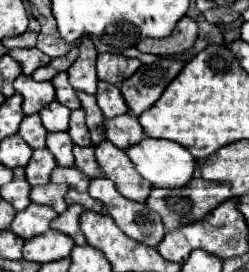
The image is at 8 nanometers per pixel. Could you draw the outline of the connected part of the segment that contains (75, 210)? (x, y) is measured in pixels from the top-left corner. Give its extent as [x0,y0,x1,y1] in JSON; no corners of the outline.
[50,205,84,237]

